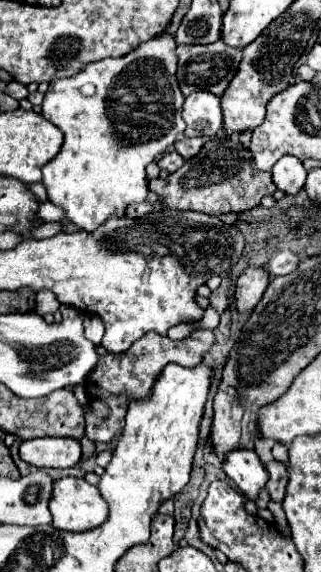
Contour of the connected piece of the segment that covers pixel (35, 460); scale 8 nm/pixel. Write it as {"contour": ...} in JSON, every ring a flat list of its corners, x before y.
{"contour":[[33,438,21,442,19,454,35,468,71,468,81,460,81,444,75,438]]}

